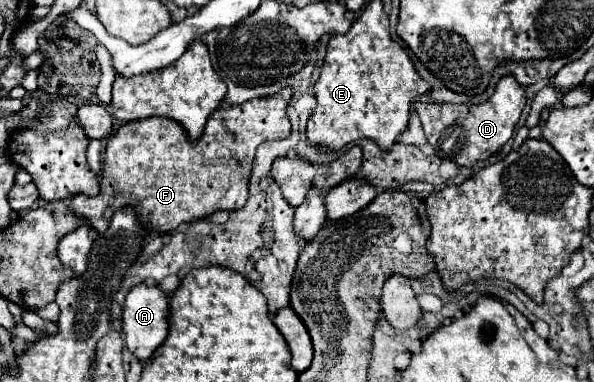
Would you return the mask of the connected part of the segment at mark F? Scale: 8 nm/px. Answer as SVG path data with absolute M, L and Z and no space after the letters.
M285 86L277 94L253 98L239 106L229 108L217 108L209 120L207 130L201 138L191 140L185 132L185 128L163 116L151 116L145 120L135 120L129 124L123 124L107 142L105 158L103 158L103 180L101 180L101 192L93 198L85 194L77 194L71 200L71 210L75 214L81 214L89 220L89 224L97 232L105 232L109 226L109 220L115 210L121 206L133 204L135 210L141 214L143 222L149 222L151 228L159 230L161 234L173 232L181 222L207 218L217 210L235 210L243 208L249 198L249 176L253 170L255 150L269 140L283 140L291 134L291 124L285 114L285 108L291 98L291 86Z

